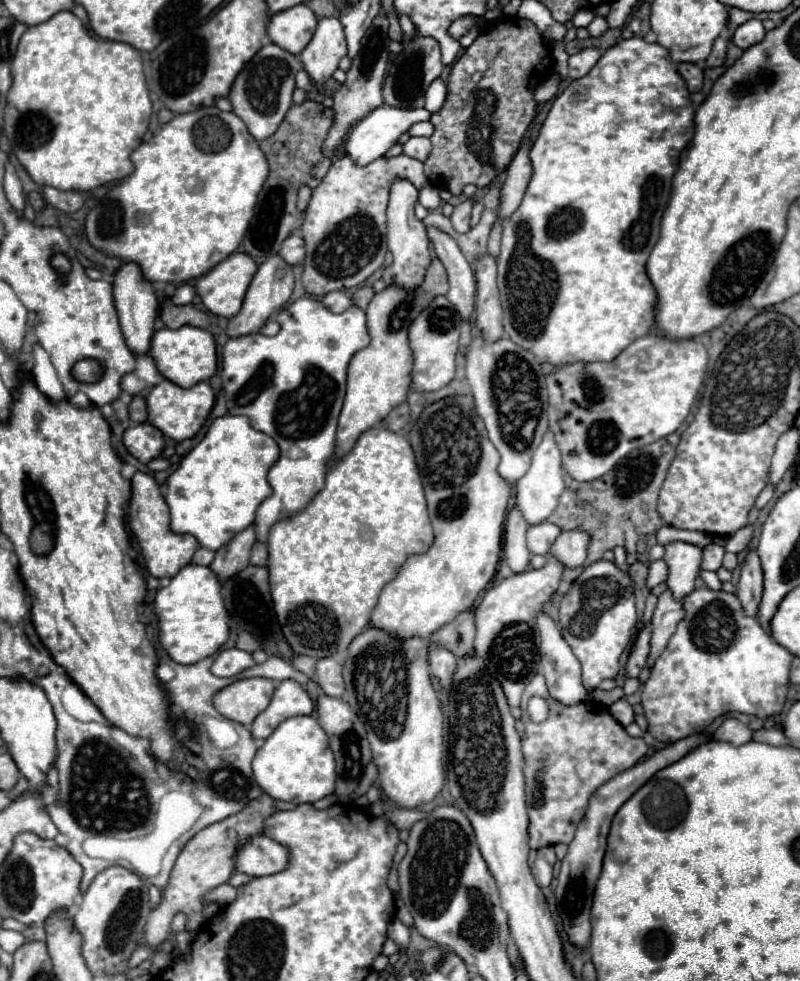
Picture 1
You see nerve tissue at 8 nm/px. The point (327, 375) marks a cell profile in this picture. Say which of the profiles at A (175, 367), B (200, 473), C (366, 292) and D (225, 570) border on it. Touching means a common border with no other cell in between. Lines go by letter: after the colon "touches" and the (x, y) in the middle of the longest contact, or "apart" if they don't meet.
A: touches (219, 363)
B: touches (271, 466)
C: touches (358, 307)
D: touches (254, 532)

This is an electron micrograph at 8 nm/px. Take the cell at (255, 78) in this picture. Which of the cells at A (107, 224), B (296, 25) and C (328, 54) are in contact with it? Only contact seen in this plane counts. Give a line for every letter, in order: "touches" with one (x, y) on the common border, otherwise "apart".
A: touches (245, 125)
B: touches (282, 48)
C: touches (300, 61)

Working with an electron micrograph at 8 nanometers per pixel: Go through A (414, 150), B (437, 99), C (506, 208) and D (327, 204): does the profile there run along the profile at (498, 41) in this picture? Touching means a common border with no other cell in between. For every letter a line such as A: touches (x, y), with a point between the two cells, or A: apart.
A: touches (431, 149)
B: touches (443, 102)
C: touches (512, 158)
D: touches (425, 174)

